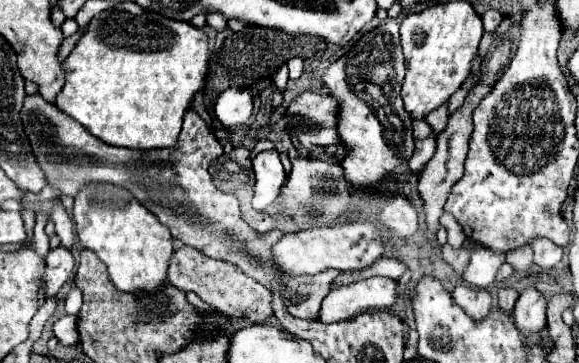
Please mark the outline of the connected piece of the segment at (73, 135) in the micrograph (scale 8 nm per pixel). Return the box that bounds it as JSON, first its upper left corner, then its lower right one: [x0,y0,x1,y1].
[20,94,286,288]

